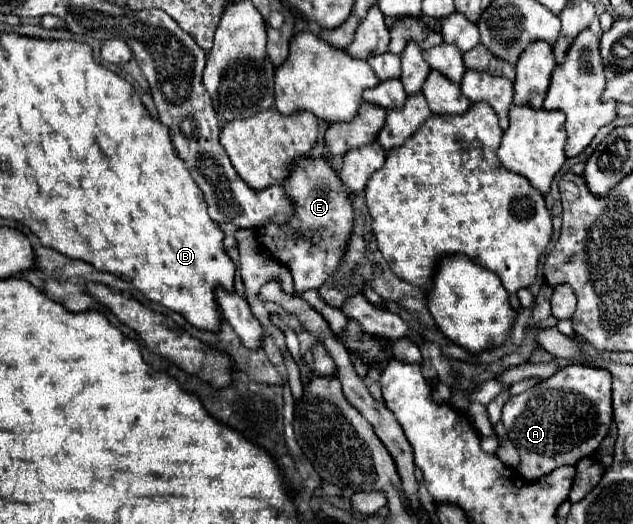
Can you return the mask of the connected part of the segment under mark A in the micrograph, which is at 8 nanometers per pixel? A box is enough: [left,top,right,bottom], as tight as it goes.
[501,364,613,482]

